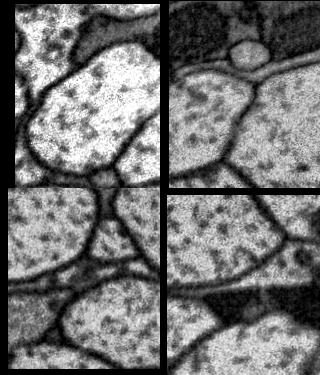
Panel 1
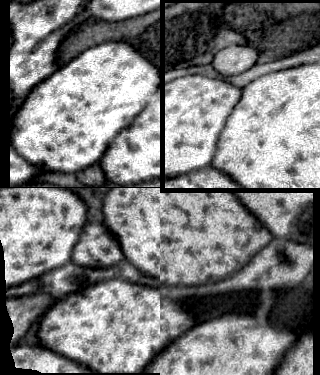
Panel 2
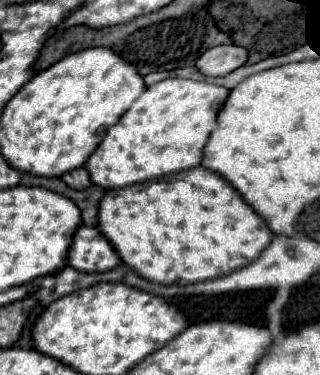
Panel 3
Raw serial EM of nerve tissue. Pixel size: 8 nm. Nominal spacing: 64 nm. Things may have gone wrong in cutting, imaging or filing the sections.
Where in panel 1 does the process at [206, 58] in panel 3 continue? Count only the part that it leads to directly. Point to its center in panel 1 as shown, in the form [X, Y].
[249, 55]

